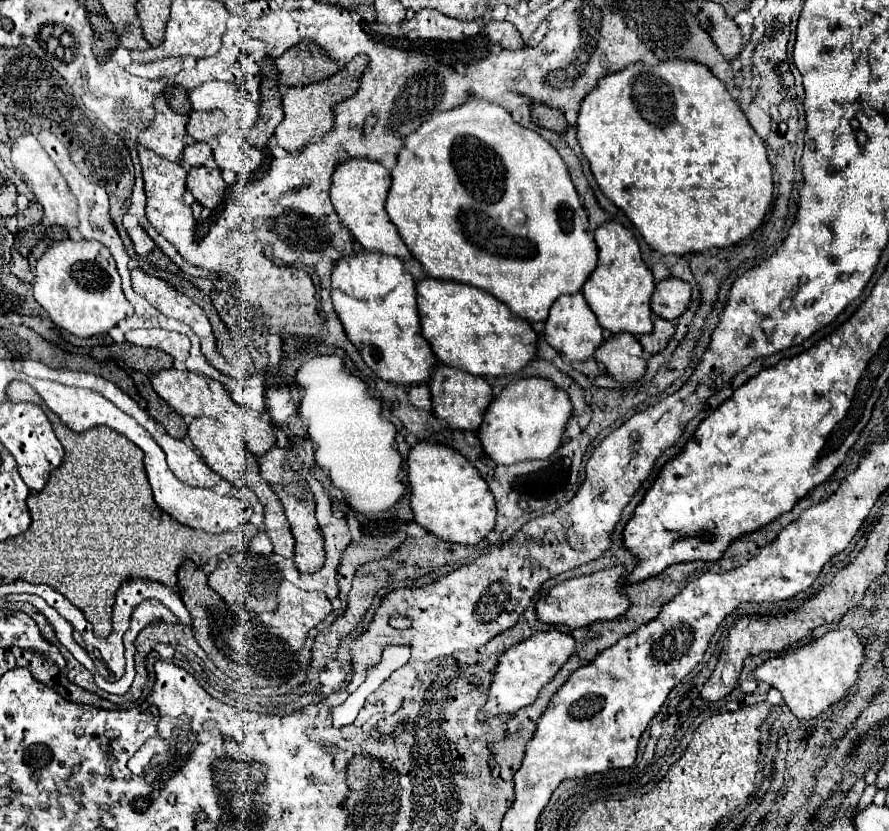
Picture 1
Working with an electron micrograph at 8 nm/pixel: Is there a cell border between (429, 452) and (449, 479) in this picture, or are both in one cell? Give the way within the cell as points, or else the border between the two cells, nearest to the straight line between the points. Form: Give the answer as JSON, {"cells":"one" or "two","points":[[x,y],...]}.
{"cells":"one","points":[[435,466]]}

